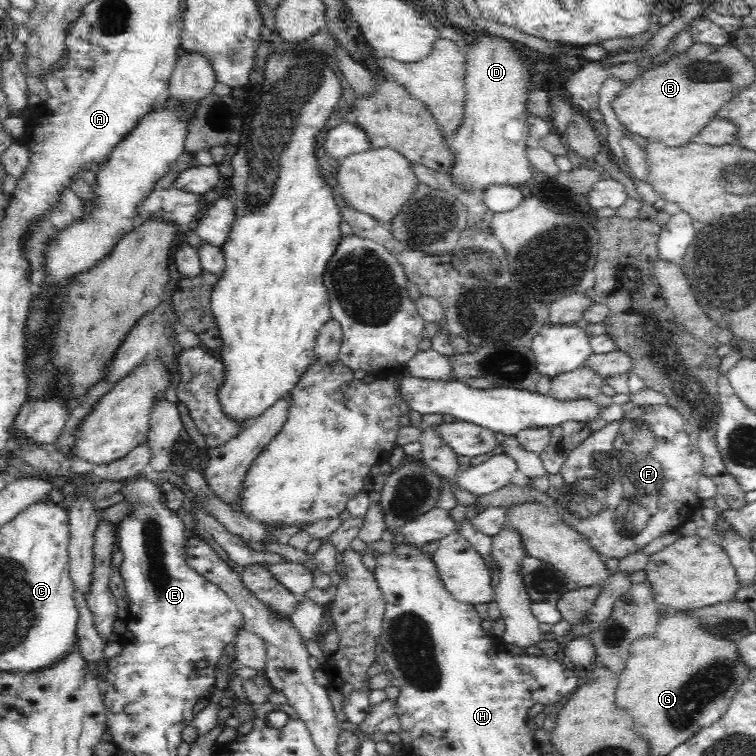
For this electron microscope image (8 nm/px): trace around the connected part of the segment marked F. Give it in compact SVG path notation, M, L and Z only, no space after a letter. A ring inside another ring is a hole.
M667 402L644 406L639 405L625 412L619 420L609 422L599 430L592 431L578 448L570 452L562 463L559 473L562 475L564 484L562 484L562 488L559 490L560 494L556 500L565 507L566 516L562 516L560 525L566 525L568 529L574 531L582 539L586 548L590 548L590 551L596 553L600 559L616 558L616 560L622 561L653 540L656 540L656 538L678 531L683 525L693 520L696 511L702 507L702 500L697 496L697 486L699 479L703 476L703 458L704 454L697 447L697 444L689 440L689 435L685 429L684 417L677 408L670 406Z

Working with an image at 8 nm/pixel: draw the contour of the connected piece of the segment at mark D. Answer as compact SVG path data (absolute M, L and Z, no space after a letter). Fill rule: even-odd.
M479 38L465 53L463 115L448 144L451 165L443 172L455 186L455 193L483 196L492 187L522 186L533 172L525 153L530 141L524 106L525 92L532 88L532 72L525 67L519 52L502 38Z

